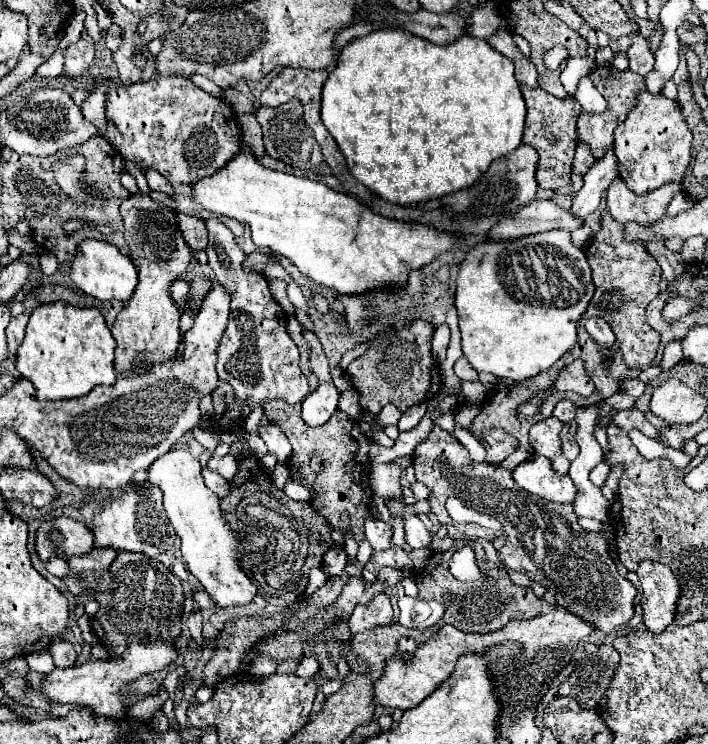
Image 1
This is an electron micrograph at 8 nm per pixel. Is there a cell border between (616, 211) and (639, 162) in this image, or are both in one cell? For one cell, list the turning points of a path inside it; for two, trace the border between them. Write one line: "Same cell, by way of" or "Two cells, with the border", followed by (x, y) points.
Two cells, with the border (618, 176), (624, 180), (628, 189), (636, 193), (636, 195), (649, 193), (668, 183), (681, 183)

